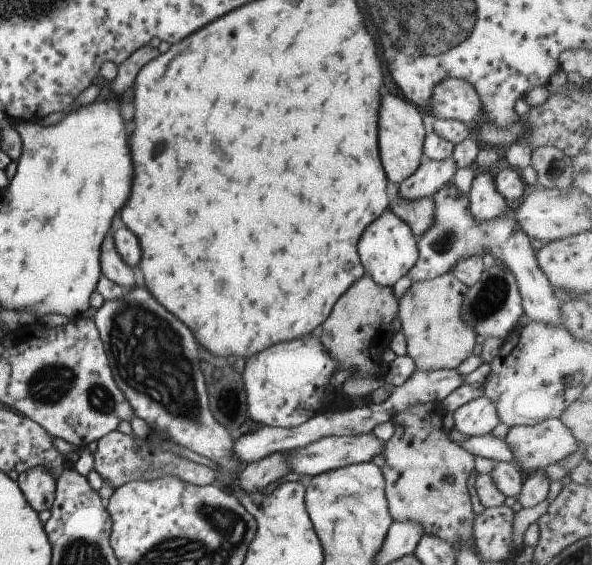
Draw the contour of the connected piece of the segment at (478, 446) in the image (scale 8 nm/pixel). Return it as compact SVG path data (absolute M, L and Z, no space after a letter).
M490 433L483 436L467 436L458 443L463 450L467 451L474 458L489 458L504 463L513 463L513 454L507 448L503 439L493 438Z

